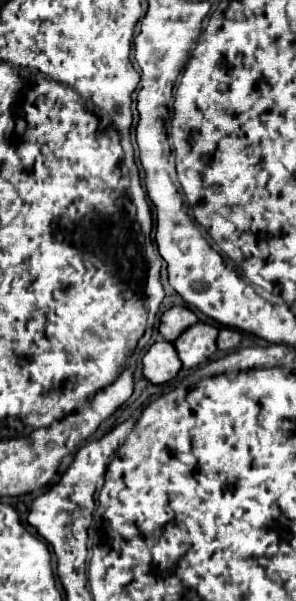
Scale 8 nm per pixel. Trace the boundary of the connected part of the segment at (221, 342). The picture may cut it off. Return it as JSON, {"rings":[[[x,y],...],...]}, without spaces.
{"rings":[[[221,329],[219,331],[219,339],[217,339],[217,345],[221,351],[233,351],[237,349],[241,343],[241,333],[237,329]]]}

